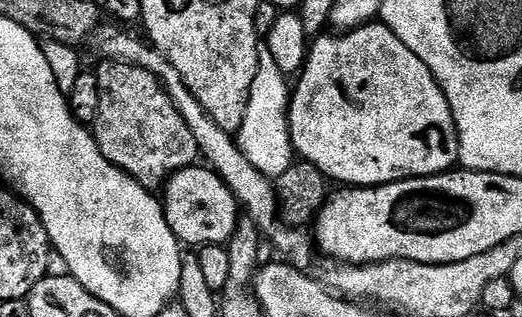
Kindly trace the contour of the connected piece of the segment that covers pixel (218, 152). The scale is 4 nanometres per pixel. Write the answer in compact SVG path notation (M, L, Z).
M127 32L105 33L99 40L99 52L100 57L109 60L124 60L126 64L141 66L152 72L163 83L163 88L169 94L169 98L173 98L177 110L181 110L181 118L185 118L185 122L189 122L189 130L193 130L193 138L197 138L199 154L205 161L206 167L223 179L227 189L235 195L246 219L252 220L258 226L266 243L268 240L283 255L280 257L286 263L292 264L295 268L310 269L311 248L313 252L312 233L301 228L288 228L280 221L279 203L275 197L274 183L265 174L261 174L261 170L257 170L253 166L253 162L249 162L249 158L245 158L245 154L239 149L236 137L230 132L221 130L221 126L217 126L217 122L213 122L213 118L209 118L209 114L205 114L201 102L197 102L197 98L193 98L189 86L185 86L181 74L177 74L175 67L146 39L138 40L137 37L130 36Z

